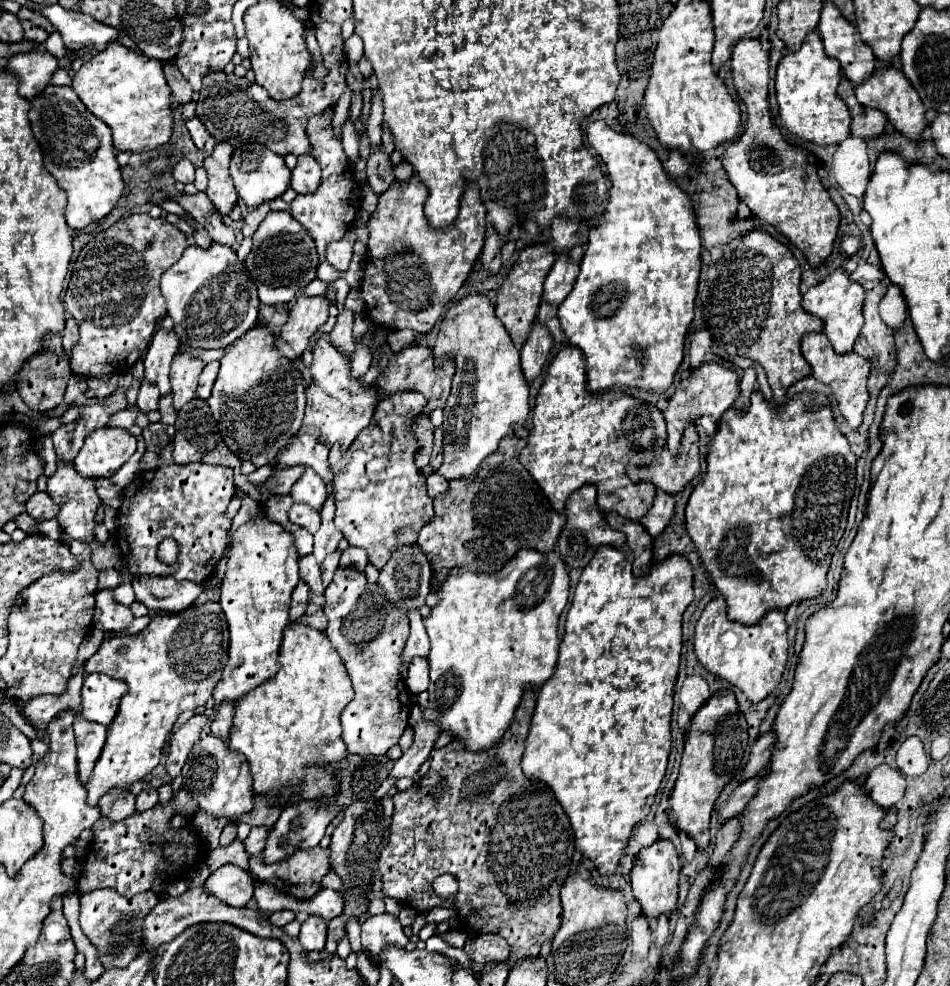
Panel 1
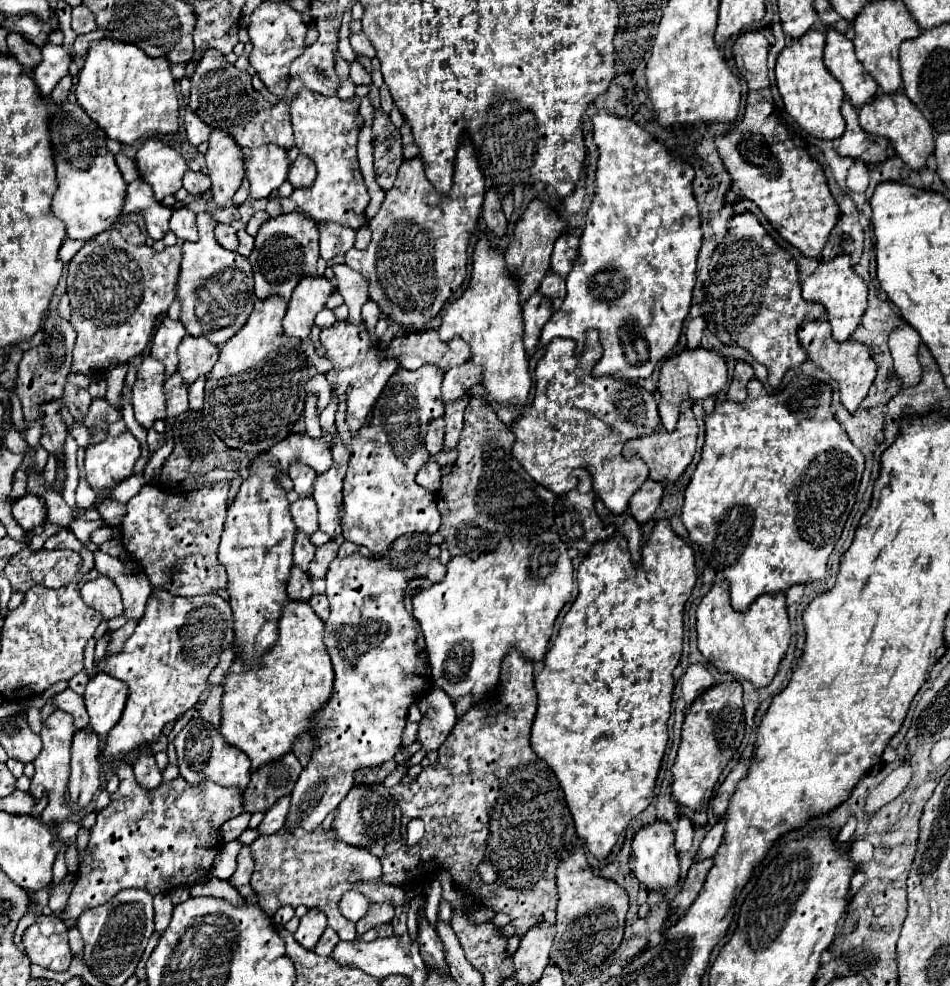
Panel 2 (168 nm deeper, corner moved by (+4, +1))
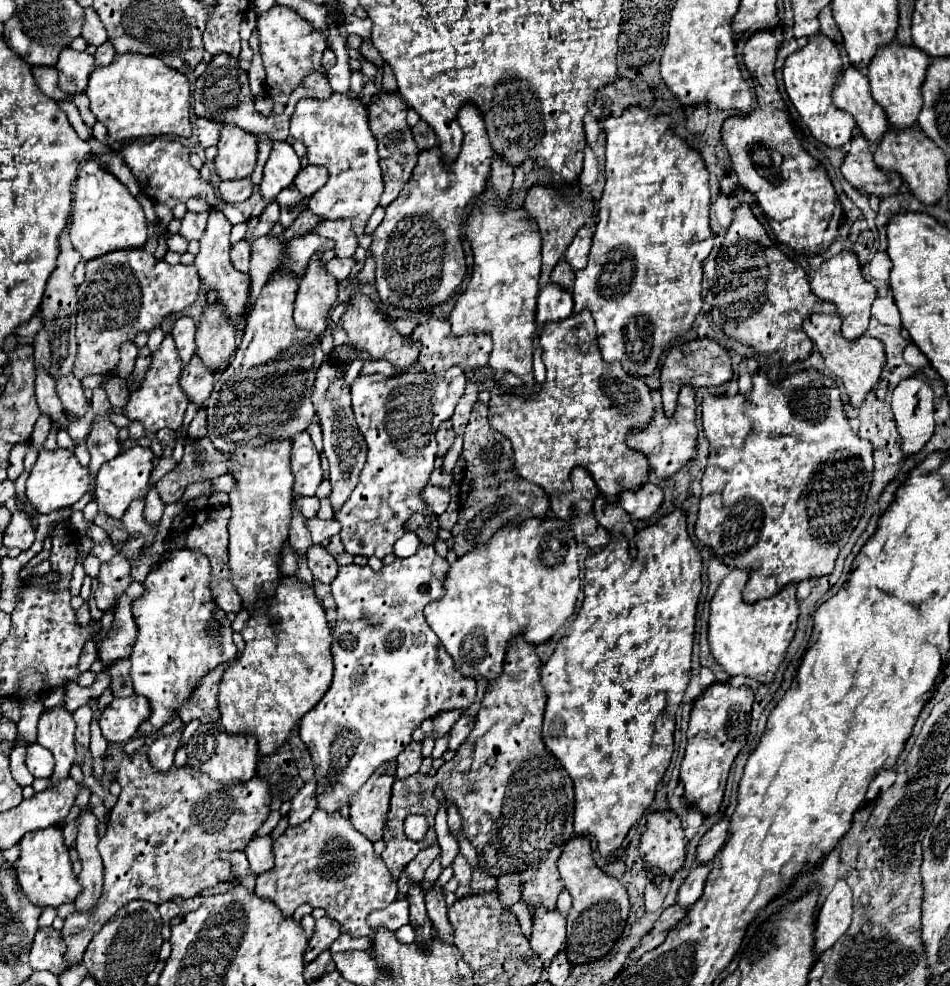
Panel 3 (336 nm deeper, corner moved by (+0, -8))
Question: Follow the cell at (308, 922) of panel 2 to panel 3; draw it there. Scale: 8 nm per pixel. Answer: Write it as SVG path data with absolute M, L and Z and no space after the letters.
M329 916L325 918L319 918L317 924L315 924L315 932L309 940L309 948L307 948L307 954L305 954L305 962L313 962L321 952L329 950L329 946L337 940L337 936L341 934L339 930L339 924L337 920L331 920Z

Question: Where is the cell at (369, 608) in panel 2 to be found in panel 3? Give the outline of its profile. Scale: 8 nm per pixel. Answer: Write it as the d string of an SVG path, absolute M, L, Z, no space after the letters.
M419 544L417 552L409 558L395 558L393 564L389 566L383 566L379 572L373 572L369 566L357 566L357 564L349 564L349 566L341 566L339 568L339 574L337 578L331 582L331 594L337 602L337 626L331 630L331 654L333 654L333 662L335 662L335 674L333 674L333 682L327 690L327 694L317 702L317 706L313 710L309 710L301 722L299 722L299 736L301 740L305 742L305 746L309 748L311 752L311 760L315 764L315 776L319 780L317 784L317 800L319 800L319 808L327 810L327 812L335 812L341 808L341 802L349 802L351 794L357 792L367 780L369 776L375 772L375 768L387 760L395 760L411 742L411 734L415 728L421 726L423 720L427 718L435 718L437 714L441 712L449 712L449 710L465 710L473 704L475 700L475 680L469 680L467 676L463 676L461 672L457 672L453 668L453 658L445 652L445 646L441 644L441 640L437 640L437 634L429 628L427 620L425 620L425 614L423 614L423 608L433 602L433 600L439 600L443 594L445 594L445 588L443 588L443 582L445 582L445 574L447 574L447 560L437 556L437 552L433 550L433 544Z

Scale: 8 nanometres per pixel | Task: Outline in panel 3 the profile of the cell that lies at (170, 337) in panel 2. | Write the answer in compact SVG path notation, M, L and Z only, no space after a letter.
M181 316L173 326L173 338L179 350L179 356L183 358L183 364L189 364L191 356L195 354L195 320L189 316Z

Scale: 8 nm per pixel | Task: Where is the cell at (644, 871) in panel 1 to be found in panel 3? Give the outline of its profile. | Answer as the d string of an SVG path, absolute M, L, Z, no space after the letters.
M671 810L649 812L647 830L641 836L641 856L649 866L657 866L663 876L673 876L685 862L685 830Z

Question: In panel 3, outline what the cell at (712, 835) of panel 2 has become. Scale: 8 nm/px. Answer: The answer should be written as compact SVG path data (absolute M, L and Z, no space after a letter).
M709 864L693 866L691 872L689 872L689 876L683 880L681 888L677 890L675 904L683 906L683 908L689 908L703 894L703 884L705 884L707 874L709 874Z

